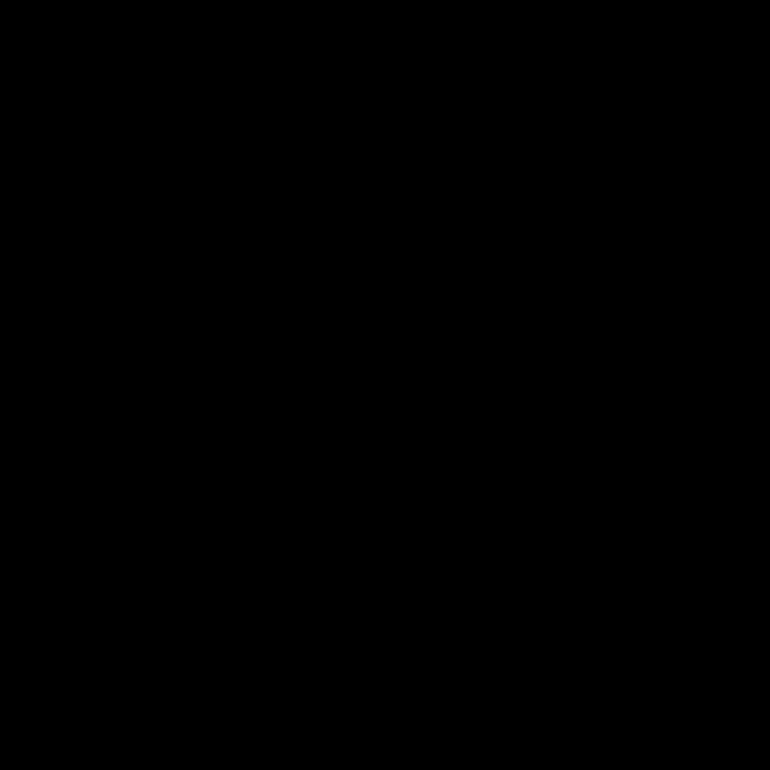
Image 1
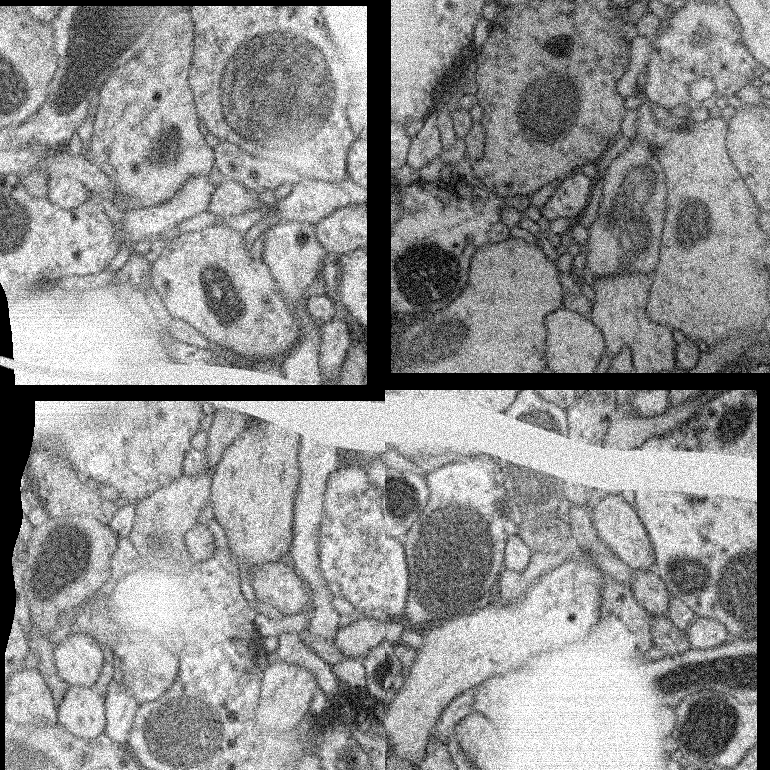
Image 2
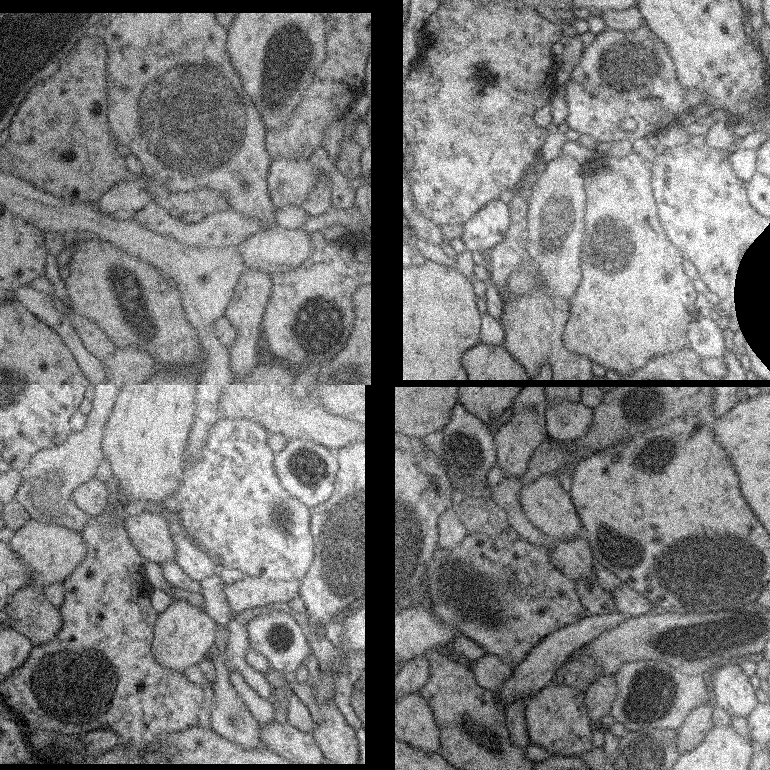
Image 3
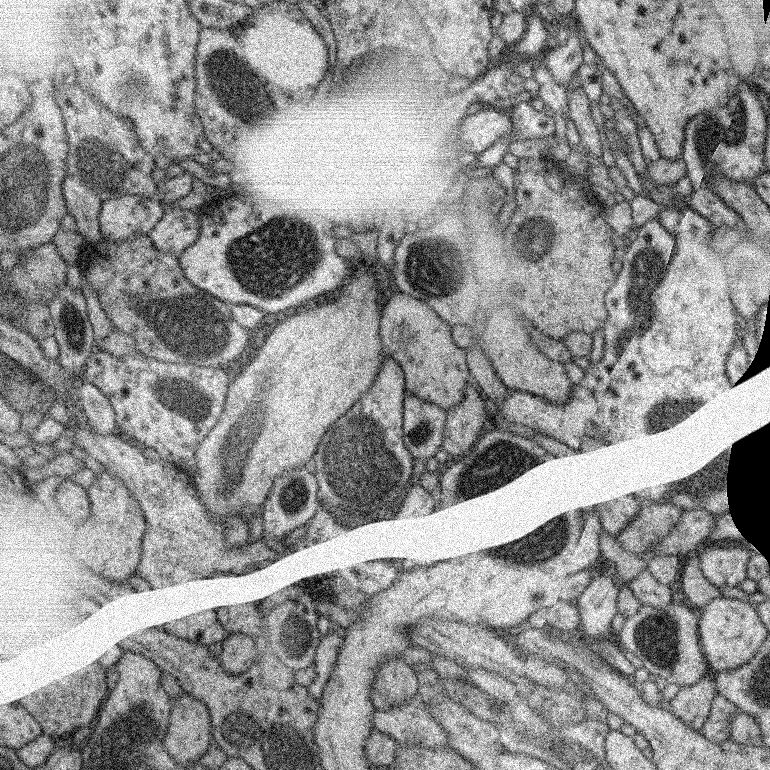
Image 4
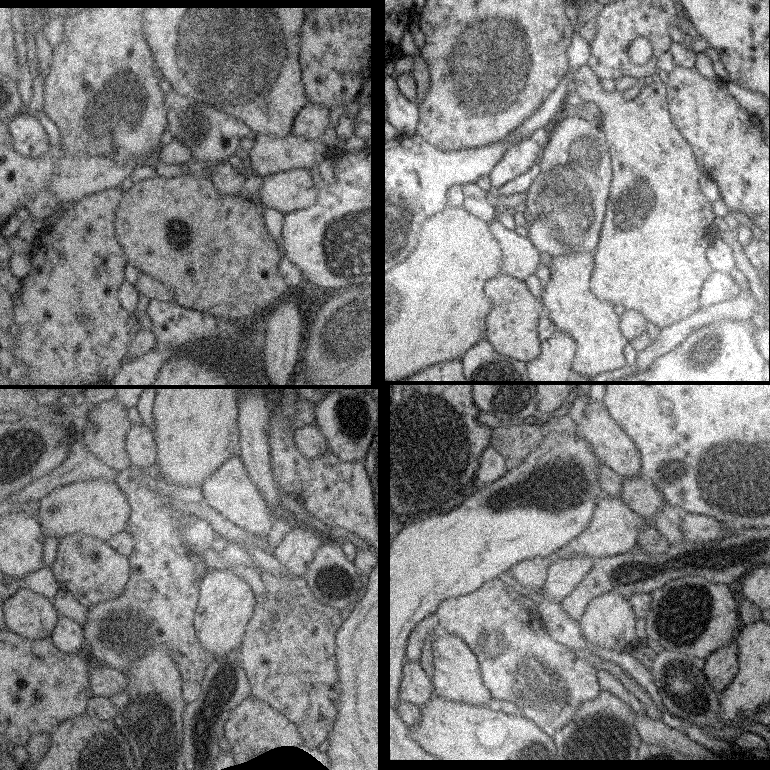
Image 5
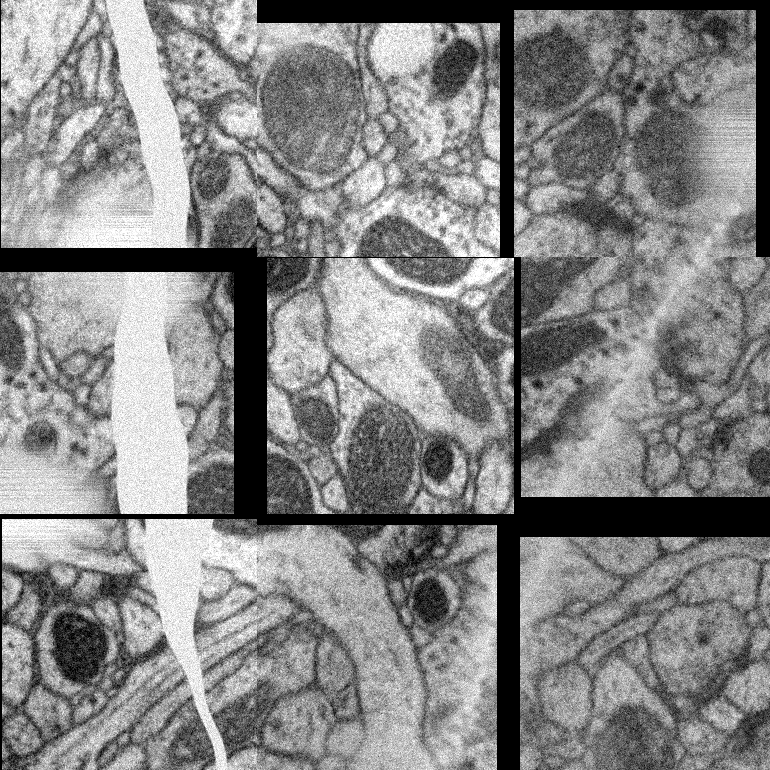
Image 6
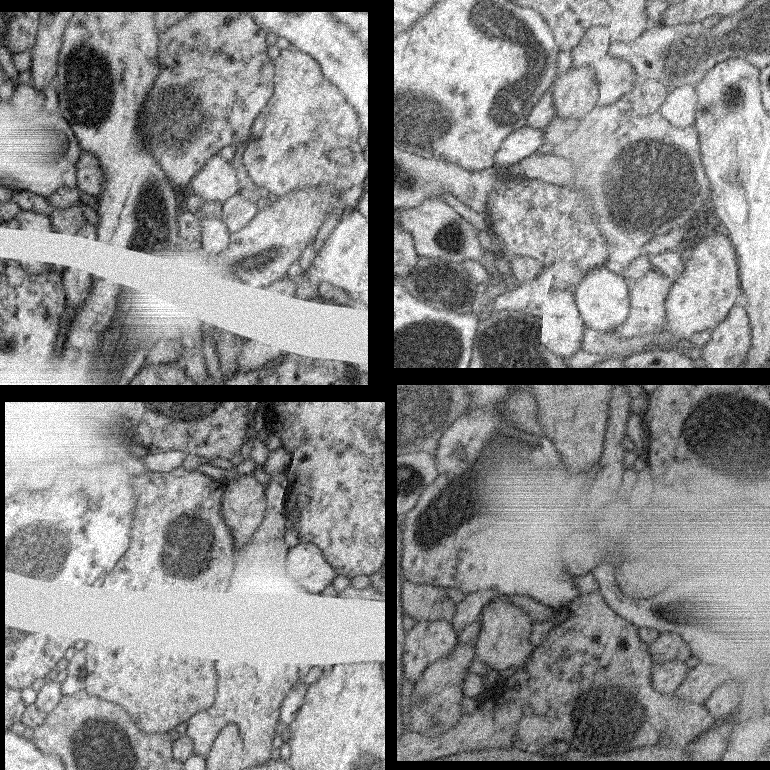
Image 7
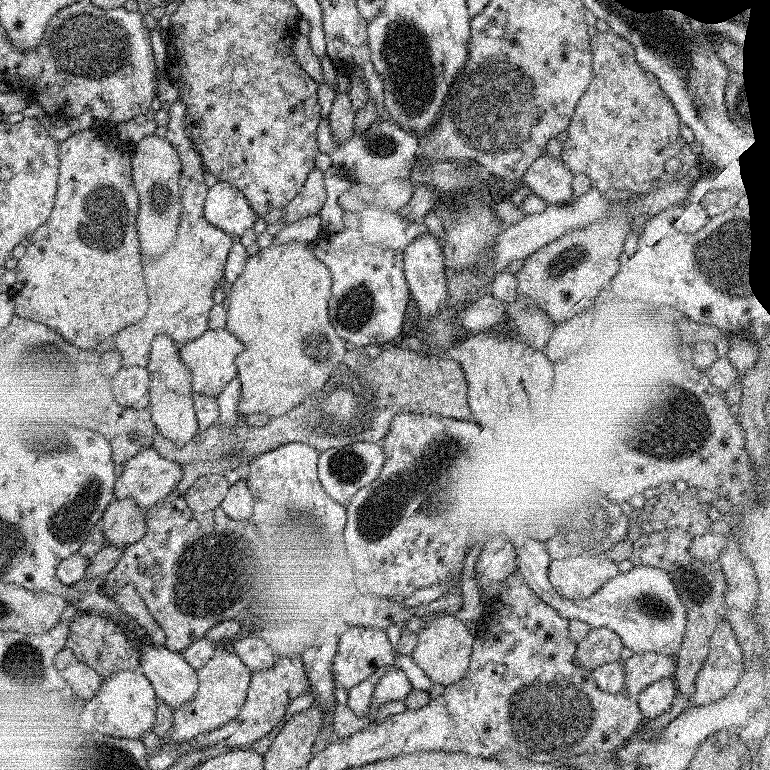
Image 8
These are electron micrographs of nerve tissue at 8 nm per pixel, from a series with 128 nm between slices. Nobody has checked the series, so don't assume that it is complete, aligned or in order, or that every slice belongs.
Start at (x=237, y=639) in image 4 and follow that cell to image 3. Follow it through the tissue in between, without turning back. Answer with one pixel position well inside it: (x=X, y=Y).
(x=249, y=594)

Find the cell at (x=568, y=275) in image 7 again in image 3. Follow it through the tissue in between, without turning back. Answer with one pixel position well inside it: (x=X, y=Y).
(x=582, y=671)

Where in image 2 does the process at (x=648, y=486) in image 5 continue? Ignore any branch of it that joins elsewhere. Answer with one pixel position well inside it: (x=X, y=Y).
(x=651, y=590)

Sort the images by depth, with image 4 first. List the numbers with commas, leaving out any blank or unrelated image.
4, 6, 5, 2, 3, 8, 7

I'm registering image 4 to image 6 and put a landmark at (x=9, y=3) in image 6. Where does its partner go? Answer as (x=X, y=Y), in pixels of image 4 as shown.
(x=654, y=6)

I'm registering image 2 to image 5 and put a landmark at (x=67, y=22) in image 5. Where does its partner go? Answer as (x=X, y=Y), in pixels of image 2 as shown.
(x=113, y=73)

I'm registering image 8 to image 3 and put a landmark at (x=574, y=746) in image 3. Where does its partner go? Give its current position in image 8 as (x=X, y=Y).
(x=100, y=721)

